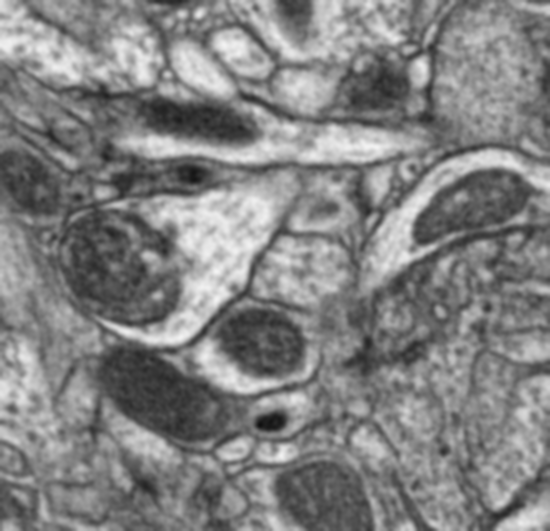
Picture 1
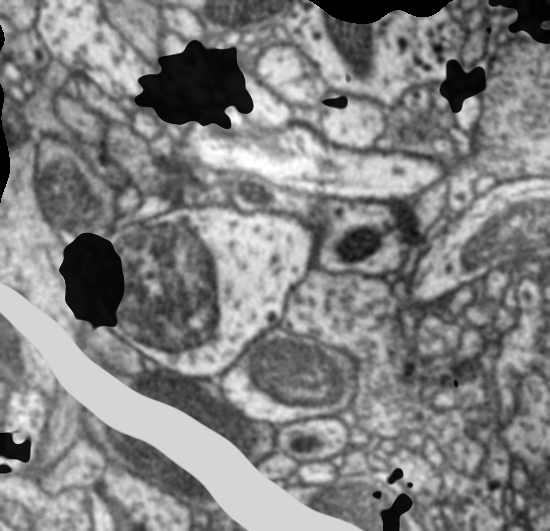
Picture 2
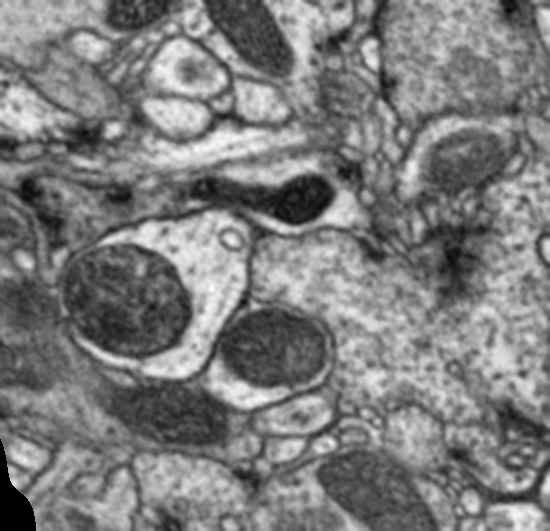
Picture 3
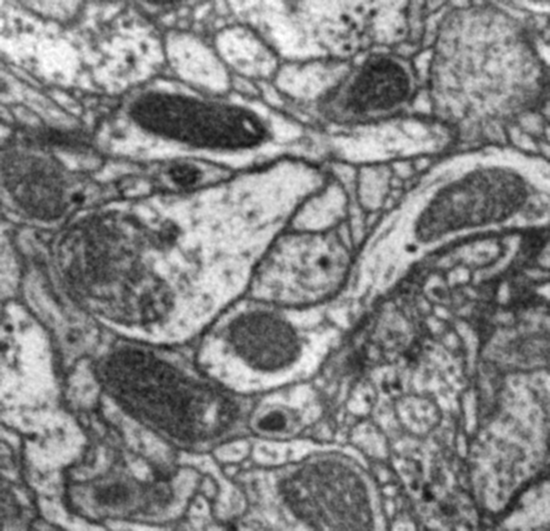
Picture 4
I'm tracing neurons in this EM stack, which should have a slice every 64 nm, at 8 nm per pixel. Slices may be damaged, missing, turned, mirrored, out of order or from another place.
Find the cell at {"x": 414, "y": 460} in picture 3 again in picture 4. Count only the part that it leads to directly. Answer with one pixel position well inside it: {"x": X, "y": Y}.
{"x": 367, "y": 439}

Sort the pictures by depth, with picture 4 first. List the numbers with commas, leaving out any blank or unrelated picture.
4, 1, 2, 3

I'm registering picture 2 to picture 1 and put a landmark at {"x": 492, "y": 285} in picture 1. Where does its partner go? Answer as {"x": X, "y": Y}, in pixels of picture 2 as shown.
{"x": 543, "y": 308}

